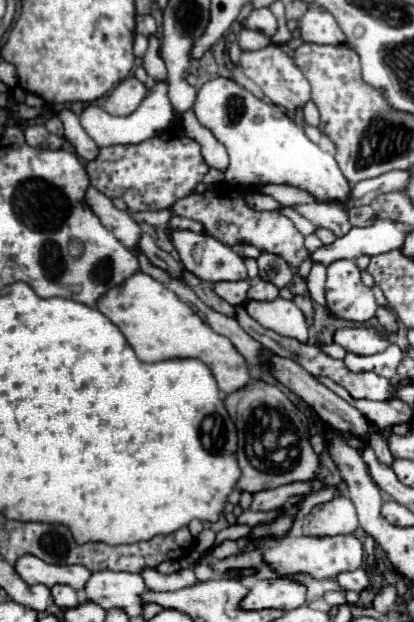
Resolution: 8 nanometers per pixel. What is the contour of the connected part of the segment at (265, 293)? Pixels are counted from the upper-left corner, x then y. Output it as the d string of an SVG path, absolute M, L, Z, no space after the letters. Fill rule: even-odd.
M256 279L250 283L250 291L248 291L248 299L256 299L256 301L272 301L276 299L280 293L280 289L264 279Z

